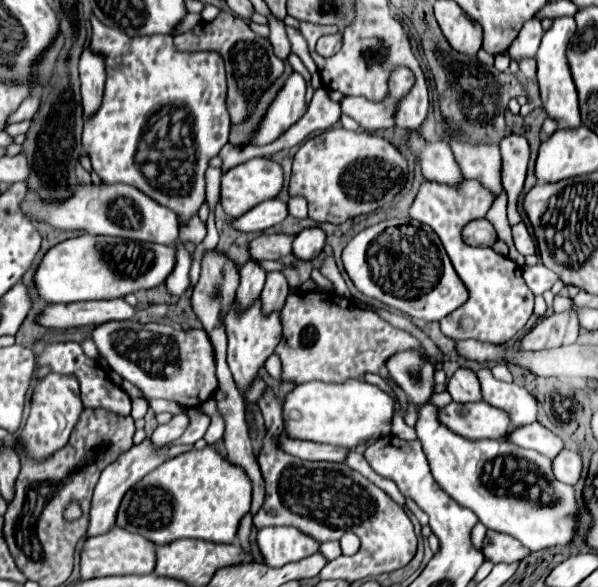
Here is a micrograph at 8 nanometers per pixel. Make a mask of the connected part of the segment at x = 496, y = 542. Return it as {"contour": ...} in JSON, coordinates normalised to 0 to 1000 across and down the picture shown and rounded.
{"contour":[[[816,903],[809,930],[806,930],[806,944],[819,954],[819,957],[870,957],[876,954],[886,937],[876,934],[863,917],[839,910],[839,906],[826,906]]]}

